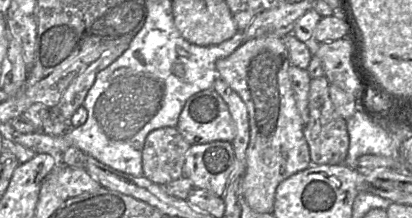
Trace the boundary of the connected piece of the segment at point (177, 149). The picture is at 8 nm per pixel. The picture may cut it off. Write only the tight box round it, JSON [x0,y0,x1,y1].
[142,127,190,185]

